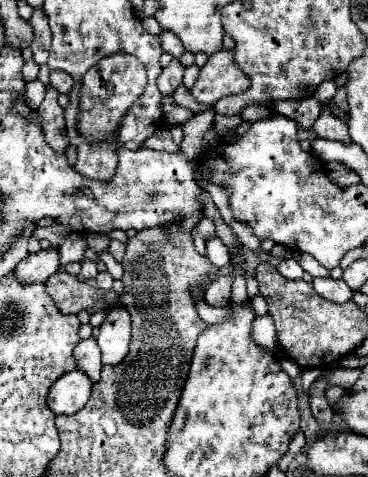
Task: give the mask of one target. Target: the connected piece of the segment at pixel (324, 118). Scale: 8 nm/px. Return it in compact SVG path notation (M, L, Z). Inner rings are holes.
M323 104L323 106L321 106L321 114L319 114L319 118L315 120L313 130L315 130L317 136L321 136L321 138L343 140L343 142L349 142L349 140L351 140L349 134L347 134L345 122L331 112L329 104Z

